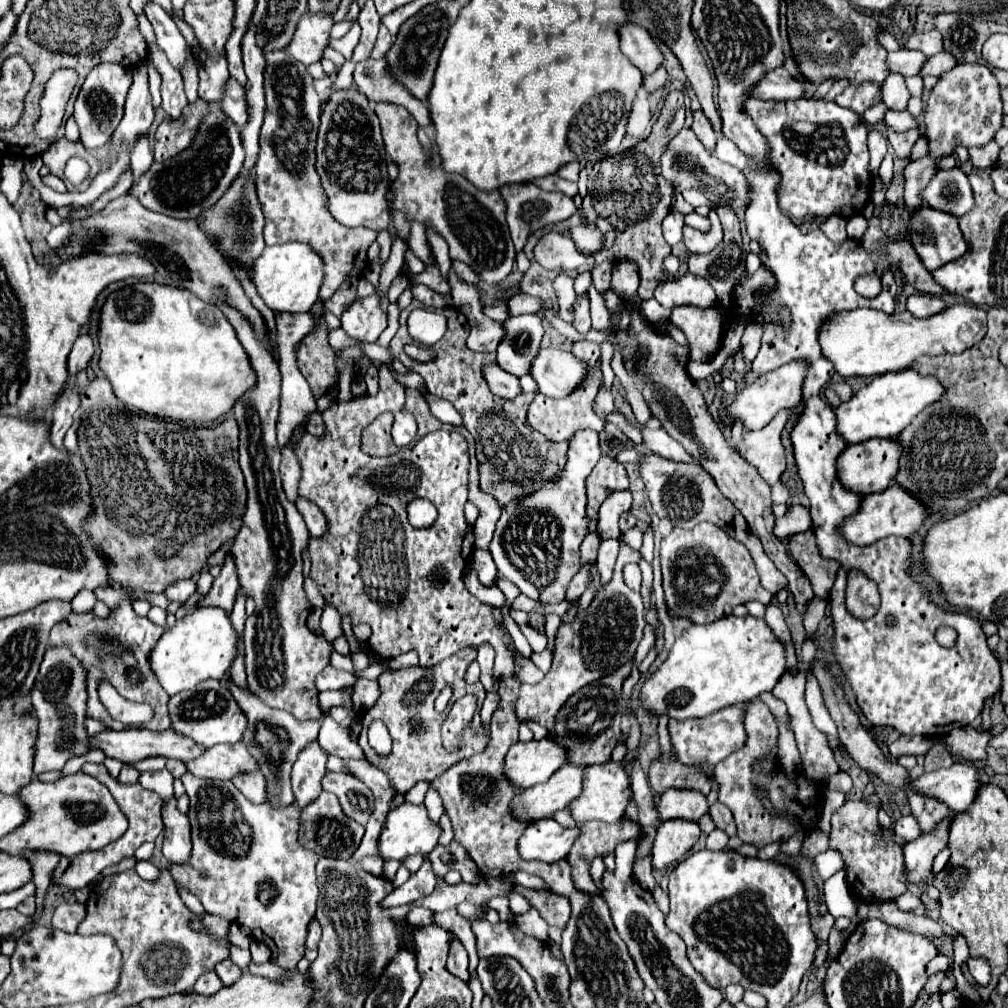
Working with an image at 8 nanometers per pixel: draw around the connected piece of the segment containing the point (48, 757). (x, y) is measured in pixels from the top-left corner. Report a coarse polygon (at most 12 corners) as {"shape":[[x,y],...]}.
{"shape":[[45,652],[33,776],[87,752],[81,662]]}

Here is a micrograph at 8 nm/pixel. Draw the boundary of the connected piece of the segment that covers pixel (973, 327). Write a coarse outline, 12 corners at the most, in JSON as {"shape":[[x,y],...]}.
{"shape":[[971,304],[915,318],[873,308],[819,328],[835,372],[881,376],[959,354],[987,330]]}

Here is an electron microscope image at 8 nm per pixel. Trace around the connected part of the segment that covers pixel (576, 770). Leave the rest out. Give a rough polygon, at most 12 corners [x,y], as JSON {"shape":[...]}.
{"shape":[[565,764],[511,802],[519,822],[549,818],[581,794],[583,766]]}

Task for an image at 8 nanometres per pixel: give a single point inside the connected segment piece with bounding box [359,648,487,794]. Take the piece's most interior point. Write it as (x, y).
(405, 704)

